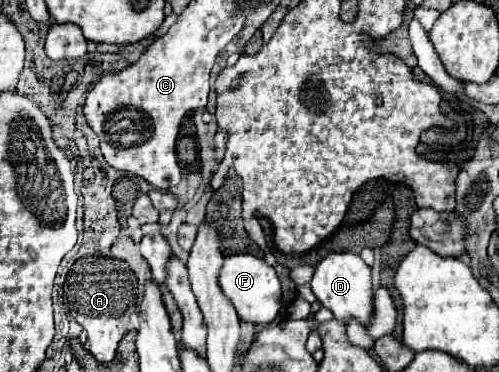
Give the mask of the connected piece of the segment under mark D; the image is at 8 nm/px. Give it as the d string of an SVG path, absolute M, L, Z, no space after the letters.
M335 252L325 256L317 266L315 266L315 274L311 280L311 288L313 294L317 296L317 300L333 312L333 316L347 324L349 320L357 320L363 326L371 324L373 318L373 282L371 282L371 268L363 262L363 258L359 254L351 254L351 252Z

